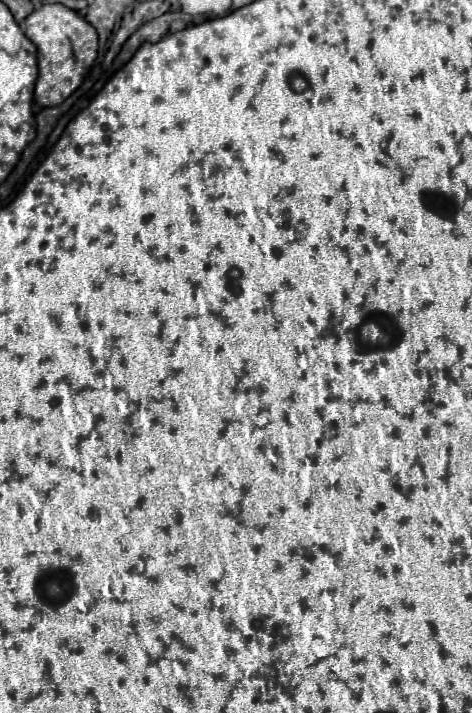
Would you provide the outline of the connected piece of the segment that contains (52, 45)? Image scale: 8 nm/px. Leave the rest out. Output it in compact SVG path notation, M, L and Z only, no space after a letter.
M45 4L31 12L23 20L23 32L37 46L39 80L35 86L35 100L41 106L57 106L81 86L87 70L95 62L99 48L97 32L83 16L63 4Z

